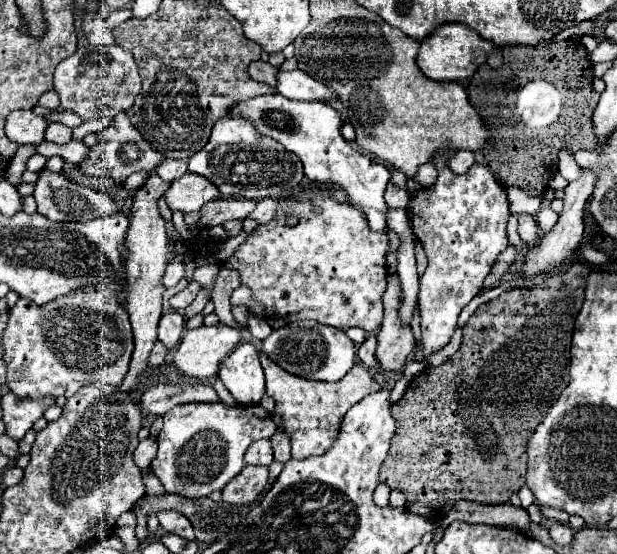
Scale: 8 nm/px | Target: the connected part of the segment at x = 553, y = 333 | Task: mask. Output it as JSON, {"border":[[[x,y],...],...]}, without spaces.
{"border":[[[572,263],[566,273],[544,277],[534,287],[500,293],[472,313],[464,325],[462,345],[452,359],[440,367],[426,367],[410,381],[404,397],[390,409],[396,433],[390,441],[388,457],[380,467],[380,483],[400,489],[412,513],[438,523],[460,499],[502,505],[524,485],[528,439],[570,379],[570,339],[584,303],[588,275],[588,265]]]}

